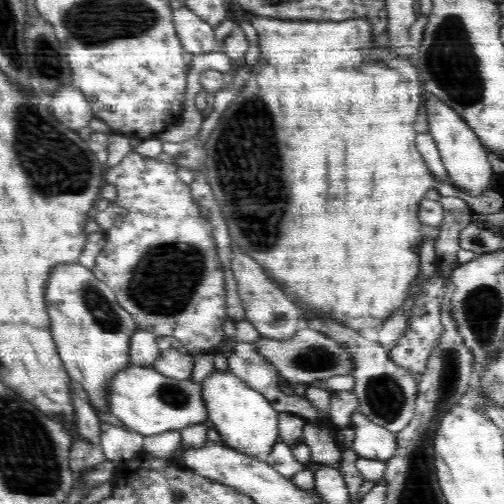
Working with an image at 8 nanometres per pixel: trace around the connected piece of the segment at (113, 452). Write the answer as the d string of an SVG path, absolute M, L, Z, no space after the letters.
M101 422L99 446L107 460L127 461L143 453L144 436L139 432Z

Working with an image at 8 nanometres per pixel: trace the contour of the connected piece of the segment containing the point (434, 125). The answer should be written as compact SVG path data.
M425 92L422 108L428 117L429 134L434 138L448 178L456 187L466 190L470 196L486 194L493 171L486 150L480 145L476 134L456 111L432 94Z

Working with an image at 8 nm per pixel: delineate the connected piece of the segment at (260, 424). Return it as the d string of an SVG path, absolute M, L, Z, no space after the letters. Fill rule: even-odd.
M215 369L202 381L202 399L221 443L256 459L262 460L270 454L278 440L278 413L257 390L242 382L232 371L219 372Z

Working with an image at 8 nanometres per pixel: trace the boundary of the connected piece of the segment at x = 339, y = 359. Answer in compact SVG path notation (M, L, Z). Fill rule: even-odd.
M300 325L288 340L261 336L255 341L255 348L257 354L272 363L282 382L314 383L318 380L328 380L331 376L353 372L353 362L348 351L341 344L321 332L310 330L305 325Z

